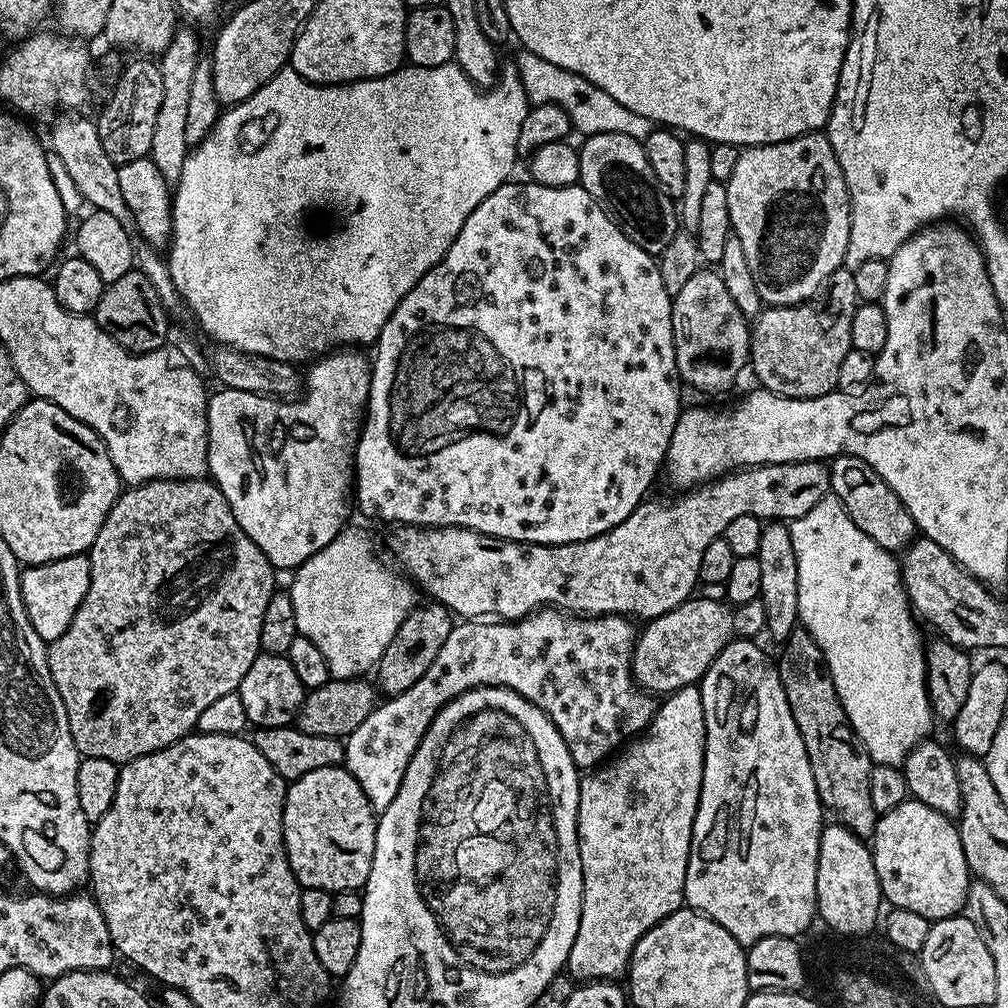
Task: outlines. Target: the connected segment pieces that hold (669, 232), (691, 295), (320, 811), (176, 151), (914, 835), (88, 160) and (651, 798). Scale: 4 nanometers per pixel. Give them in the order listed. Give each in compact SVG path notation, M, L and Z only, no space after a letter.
M594 134L587 137L583 141L584 145L579 145L578 151L580 154L580 179L578 181L581 188L585 188L592 197L604 206L604 211L619 224L620 228L627 234L631 240L638 246L642 246L642 250L646 250L650 255L659 257L662 250L666 250L666 246L670 246L670 242L674 242L678 231L678 204L675 199L667 192L666 189L658 182L658 178L654 174L654 170L650 166L650 158L646 158L644 153L644 145L641 141L630 138L626 134Z
M701 270L672 297L672 337L679 379L700 392L724 392L750 360L750 320L730 298L719 271Z
M347 767L310 770L310 774L291 781L284 794L284 849L301 888L321 888L333 894L351 888L363 889L372 869L377 819L362 786L358 786Z
M177 31L170 46L159 53L158 63L162 70L162 106L158 109L158 123L154 126L154 142L150 158L154 166L170 182L179 180L182 166L186 162L190 145L186 142L186 114L190 99L190 85L194 79L196 64L202 59L200 44L192 32Z
M906 799L877 819L876 833L872 835L870 847L883 899L891 907L914 910L914 914L922 914L922 918L933 922L955 916L963 909L970 869L962 850L960 829L949 817L938 814L938 810L930 810L930 806L921 800Z
M60 114L52 124L51 155L62 158L66 170L74 186L78 186L81 201L92 203L91 207L97 212L109 212L122 222L122 226L129 230L135 229L134 216L130 214L130 206L126 206L126 198L122 198L122 189L118 187L118 166L106 154L102 147L102 138L98 138L96 120L80 116L84 114Z
M696 684L682 686L678 691L671 693L665 700L668 701L665 704L661 703L657 707L652 723L646 729L647 734L633 739L615 759L597 767L595 770L589 771L580 782L580 801L576 811L576 837L580 843L580 861L584 871L584 901L580 907L578 934L574 938L574 946L570 950L566 965L567 971L580 982L587 982L597 978L623 977L627 973L628 963L632 960L634 946L642 938L642 934L649 932L655 924L662 922L662 918L674 914L679 908L685 907L686 904L684 883L686 882L688 855L692 845L692 827L694 826L694 818L696 817L700 791L702 790L706 726L704 725L704 711L702 710L702 694Z

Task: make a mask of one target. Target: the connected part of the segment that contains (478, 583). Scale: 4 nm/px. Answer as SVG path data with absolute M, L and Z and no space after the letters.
M818 460L742 468L685 491L677 495L680 496L677 500L645 499L618 526L573 544L522 544L519 540L499 540L469 528L422 528L402 524L393 527L388 548L401 564L403 575L413 581L423 595L424 592L428 595L425 597L444 605L460 618L488 617L507 622L521 620L538 608L551 606L577 616L641 616L641 621L647 622L672 612L697 591L702 553L710 542L723 537L726 526L730 526L734 518L757 516L761 522L791 522L802 518L810 506L829 495L832 483L828 470L829 465Z

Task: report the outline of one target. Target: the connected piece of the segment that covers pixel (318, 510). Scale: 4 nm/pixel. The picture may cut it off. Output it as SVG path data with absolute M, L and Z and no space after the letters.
M336 350L324 354L309 372L306 372L306 391L301 398L273 398L259 396L253 392L243 392L233 388L221 387L220 392L213 391L208 397L208 470L211 479L219 484L222 494L226 494L226 502L230 502L230 510L234 510L234 518L238 518L238 526L246 530L248 537L266 554L266 558L277 570L289 568L295 570L310 559L318 550L322 550L339 532L343 532L348 520L348 500L354 496L354 465L356 462L356 443L360 440L360 429L364 422L368 407L368 395L372 389L372 369L369 357L359 356L356 350Z

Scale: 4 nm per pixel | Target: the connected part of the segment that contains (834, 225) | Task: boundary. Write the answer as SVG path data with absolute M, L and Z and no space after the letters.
M817 130L777 144L745 147L726 183L732 230L738 242L742 242L746 262L750 262L750 274L754 274L754 286L758 286L765 305L800 304L816 295L828 275L844 263L846 242L850 242L850 214L854 210L842 166L838 166L827 135Z

